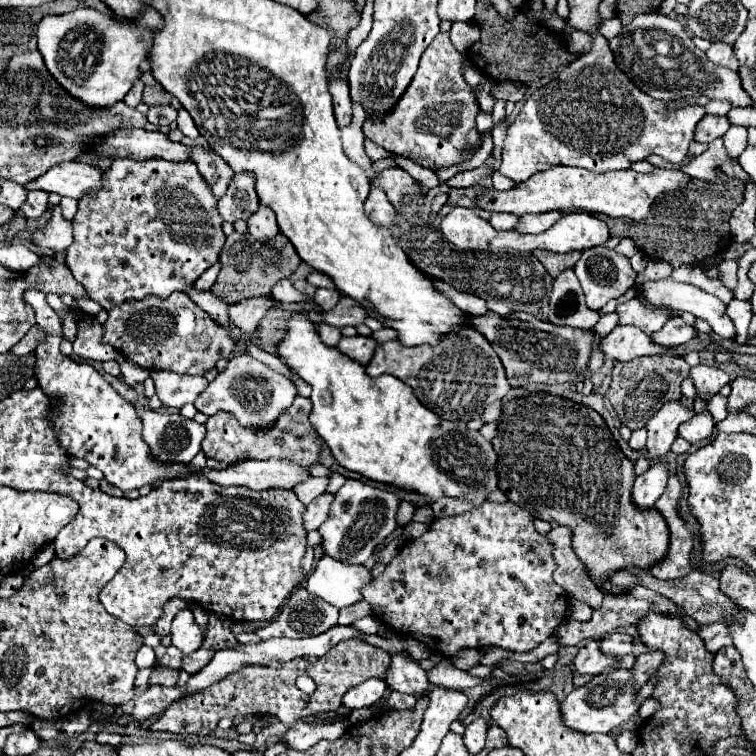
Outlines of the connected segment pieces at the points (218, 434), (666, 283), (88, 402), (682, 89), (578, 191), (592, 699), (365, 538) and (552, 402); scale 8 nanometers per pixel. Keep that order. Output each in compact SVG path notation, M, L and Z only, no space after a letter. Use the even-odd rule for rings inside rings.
M297 396L293 406L283 412L277 420L277 424L265 432L251 432L249 428L243 428L235 416L231 416L229 412L217 412L213 416L207 418L205 422L205 440L201 444L201 450L207 458L215 458L215 460L223 460L227 464L235 464L237 458L247 456L247 458L257 458L257 460L265 460L265 458L283 458L283 460L291 460L301 464L303 468L309 468L311 464L319 462L319 452L323 440L317 436L315 428L309 422L309 414L311 414L311 400Z
M665 278L665 280L643 280L639 284L639 298L643 298L653 308L665 308L665 310L669 310L671 314L689 312L695 318L703 318L703 320L707 320L711 324L713 332L719 334L719 336L723 336L723 338L731 338L735 334L735 326L733 326L731 318L725 312L727 306L719 298L709 296L709 292L705 292L705 290L693 286L693 284L681 284L681 282L673 280L673 278Z
M29 288L25 290L25 304L35 310L37 324L45 330L47 336L45 342L41 342L35 350L37 382L49 396L63 398L63 406L59 408L59 412L51 412L51 422L55 432L59 434L61 446L75 458L83 458L91 466L99 468L105 474L105 480L121 488L123 492L137 490L153 482L159 484L185 472L187 464L157 464L149 456L149 448L141 438L141 420L137 418L133 404L123 400L93 366L79 364L59 352L61 322L55 310L47 304L45 294Z
M659 12L635 16L631 24L623 26L617 38L609 40L609 44L615 54L617 66L629 76L629 80L633 80L633 84L641 92L657 100L677 100L683 96L707 96L707 98L727 100L731 102L733 108L753 106L753 100L749 100L749 96L741 88L739 74L709 62L705 52L691 42L689 34L685 32L685 26L679 20L673 20ZM631 34L635 36L635 40L629 42Z
M555 166L545 172L537 172L533 178L505 190L485 190L477 194L475 206L481 210L487 210L491 214L495 212L507 212L515 216L525 214L543 214L551 210L559 212L587 212L587 214L603 214L609 218L631 218L631 220L643 220L649 214L649 208L653 200L669 190L683 188L691 178L677 168L655 168L651 174L637 174L631 170L617 170L607 174L595 174L583 168L567 168L567 166Z
M615 670L607 676L597 674L593 676L593 682L587 682L585 686L575 688L567 694L567 698L561 702L561 720L575 732L609 734L615 726L621 726L639 710L639 706L633 702L635 696L637 692L631 686L631 670Z
M347 480L339 492L335 494L335 500L331 504L329 510L329 518L325 520L325 524L321 524L319 532L321 532L321 548L327 556L333 556L335 560L341 560L345 564L363 564L375 550L377 544L381 544L393 530L395 530L395 514L397 514L397 494L385 488L373 488L365 482L359 480Z
M531 394L529 398L507 400L499 422L499 432L493 438L499 456L497 474L499 486L511 502L533 512L535 518L547 520L551 526L567 526L573 530L573 550L589 568L591 580L605 594L627 594L631 588L611 584L611 576L623 568L637 566L649 570L665 558L669 548L669 528L663 516L651 510L639 510L631 502L631 488L635 482L633 462L615 444L603 418L581 404L563 400L551 394Z

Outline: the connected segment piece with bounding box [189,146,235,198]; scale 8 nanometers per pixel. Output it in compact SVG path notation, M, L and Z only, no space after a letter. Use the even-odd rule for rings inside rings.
M191 146L189 158L197 164L201 176L211 186L213 196L221 198L227 192L227 186L229 186L229 182L231 182L231 178L235 174L229 168L229 164L225 164L225 160L221 160L221 156L217 156L217 152L205 150L201 146Z

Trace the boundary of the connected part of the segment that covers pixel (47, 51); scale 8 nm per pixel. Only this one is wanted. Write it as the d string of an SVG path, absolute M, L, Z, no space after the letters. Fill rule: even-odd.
M77 8L71 14L63 14L63 16L45 16L37 28L37 44L39 44L39 52L45 60L47 70L51 72L51 76L55 76L55 80L61 84L61 88L65 88L73 98L81 100L83 104L91 106L91 108L111 108L113 104L121 102L125 98L125 94L131 90L133 82L141 76L139 72L139 64L147 58L149 54L149 44L153 38L153 32L157 28L161 28L163 18L149 8L143 16L127 22L121 18L109 18L93 8ZM67 34L75 34L73 40L67 40Z

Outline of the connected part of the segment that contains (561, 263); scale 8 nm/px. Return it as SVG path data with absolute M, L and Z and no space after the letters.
M535 250L533 256L545 266L545 270L549 272L551 278L557 278L563 270L569 270L575 266L575 262L579 260L581 252L571 252L571 254L553 254L553 252L543 252L543 250Z

